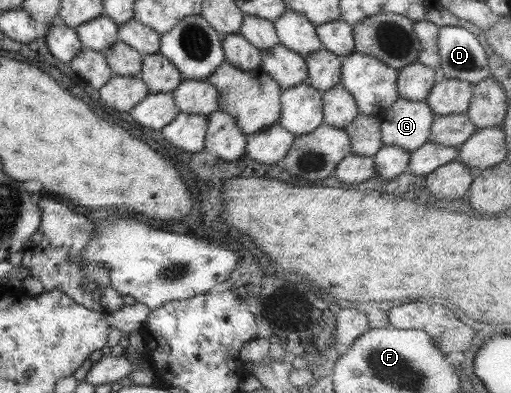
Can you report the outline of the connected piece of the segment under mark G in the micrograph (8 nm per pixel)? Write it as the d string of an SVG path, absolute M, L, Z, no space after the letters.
M398 97L377 118L384 146L396 146L410 153L428 142L435 119L425 101L408 101Z

